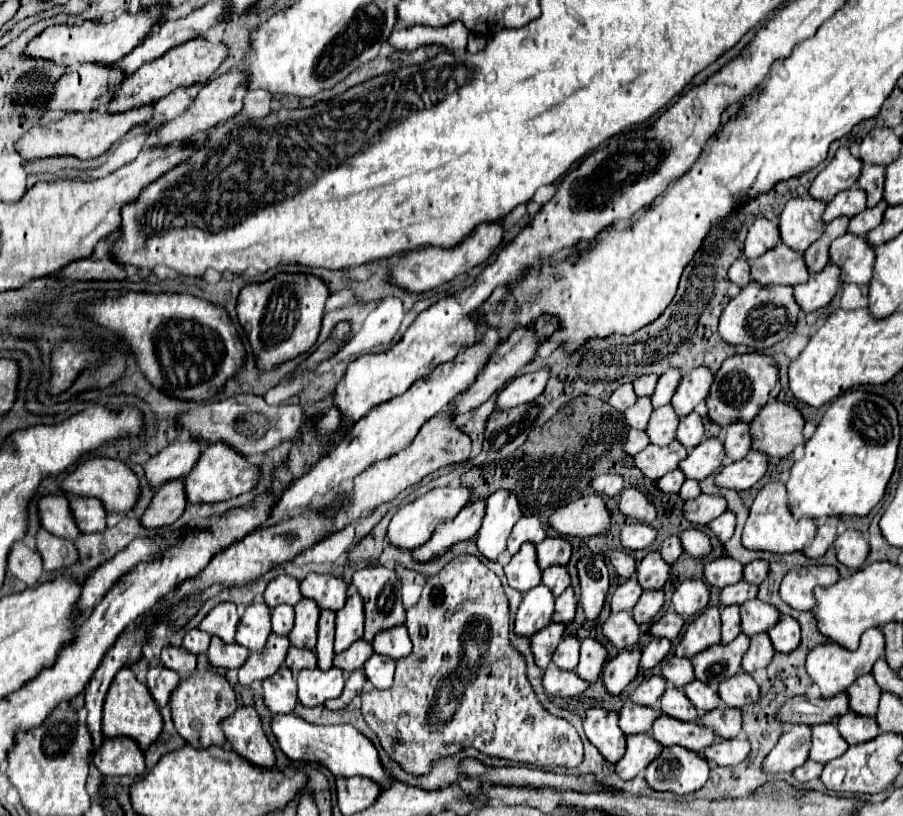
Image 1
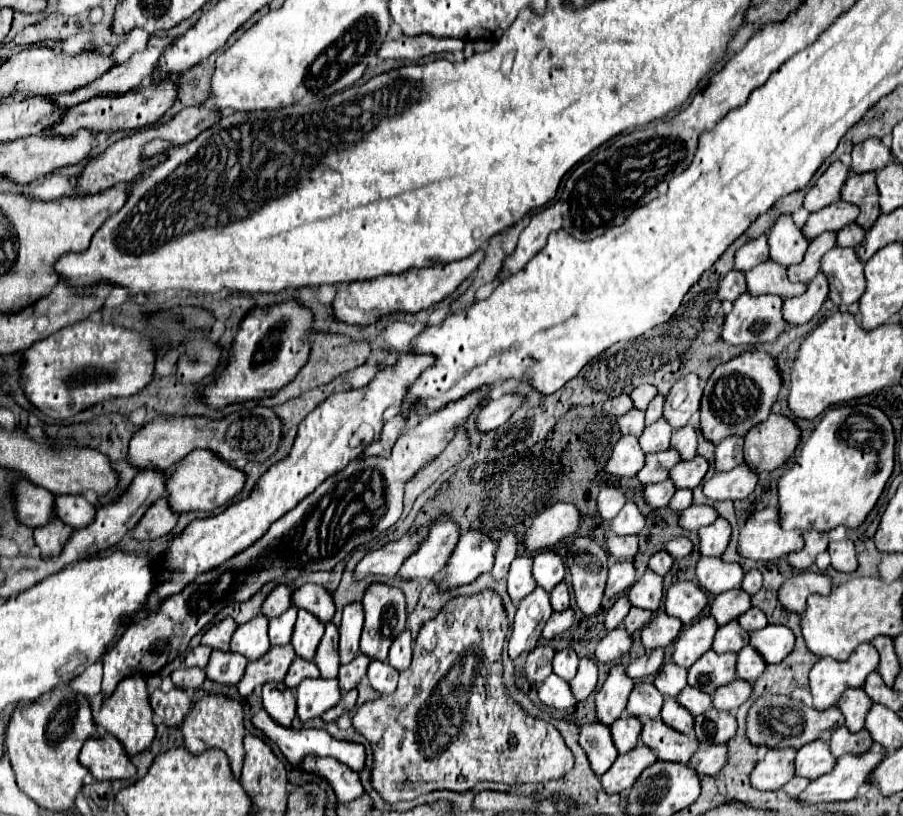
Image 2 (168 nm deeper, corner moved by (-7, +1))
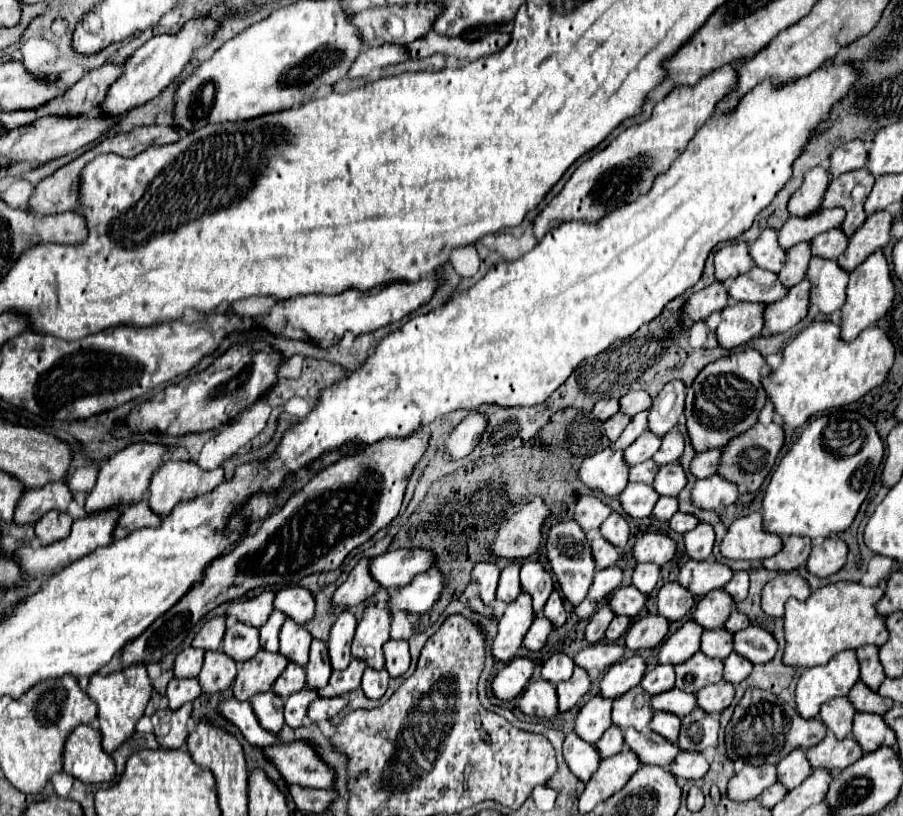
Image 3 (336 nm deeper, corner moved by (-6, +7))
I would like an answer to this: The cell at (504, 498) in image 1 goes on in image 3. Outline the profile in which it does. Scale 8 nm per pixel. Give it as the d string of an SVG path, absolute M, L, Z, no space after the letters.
M431 567L429 571L417 575L409 585L401 587L389 599L389 609L395 611L413 611L425 613L429 611L443 593L443 575Z

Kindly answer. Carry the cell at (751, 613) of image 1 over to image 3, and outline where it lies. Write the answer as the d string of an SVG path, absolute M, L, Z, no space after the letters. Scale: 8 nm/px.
M733 609L733 613L731 613L731 617L727 619L727 623L725 623L725 629L729 629L729 631L733 631L733 633L737 633L737 631L741 631L743 627L749 627L751 625L751 621L749 621L749 617L745 615L745 613L741 613L741 611L737 611L737 609Z

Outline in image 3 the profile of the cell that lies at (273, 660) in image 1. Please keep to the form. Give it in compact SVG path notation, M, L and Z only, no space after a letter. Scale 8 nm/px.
M263 649L247 663L239 663L237 677L233 683L235 699L247 701L251 695L259 691L269 691L285 667L287 659L283 659L283 655L269 653Z

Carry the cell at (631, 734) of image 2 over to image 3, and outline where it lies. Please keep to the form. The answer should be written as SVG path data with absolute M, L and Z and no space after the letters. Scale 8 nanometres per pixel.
M609 727L603 737L599 739L599 743L595 743L597 749L599 749L599 755L601 759L605 757L611 757L611 755L617 755L621 749L623 749L623 735L621 735L621 729L619 727Z

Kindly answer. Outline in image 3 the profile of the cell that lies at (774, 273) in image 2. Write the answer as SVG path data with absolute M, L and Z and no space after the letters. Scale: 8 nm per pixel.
M753 267L751 271L739 275L729 283L729 297L735 301L753 301L753 303L775 303L787 295L789 287L779 283L777 273L763 271Z

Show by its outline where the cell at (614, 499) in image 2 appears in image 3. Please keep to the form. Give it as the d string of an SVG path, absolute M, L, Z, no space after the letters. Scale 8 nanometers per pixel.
M587 495L587 497L581 497L575 507L575 521L587 533L591 529L597 529L611 515L611 511L613 509L607 503L603 503L599 497Z

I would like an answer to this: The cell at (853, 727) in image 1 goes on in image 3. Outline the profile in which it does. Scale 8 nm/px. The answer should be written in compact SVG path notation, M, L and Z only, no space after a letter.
M831 731L827 733L827 737L817 743L815 747L807 749L807 757L811 761L811 767L827 767L827 769L845 769L851 763L855 763L859 757L863 755L863 749L859 747L859 743L855 743L855 739L847 737L847 739L835 739L835 735L831 735Z

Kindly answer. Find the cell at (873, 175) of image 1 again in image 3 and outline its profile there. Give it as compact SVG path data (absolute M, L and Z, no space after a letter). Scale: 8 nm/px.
M857 169L833 177L823 199L823 207L843 207L847 211L841 229L851 237L867 219L863 203L873 189L875 177L867 169Z

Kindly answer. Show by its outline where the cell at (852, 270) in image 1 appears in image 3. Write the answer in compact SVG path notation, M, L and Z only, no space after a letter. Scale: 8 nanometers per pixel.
M821 259L813 271L809 265L807 277L811 281L811 299L813 303L817 303L821 313L829 315L835 309L843 307L847 297L845 289L847 289L849 271L843 271L843 267L839 267L835 259Z

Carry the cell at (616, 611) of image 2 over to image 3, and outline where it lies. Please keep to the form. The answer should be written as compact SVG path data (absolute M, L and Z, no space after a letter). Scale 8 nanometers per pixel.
M609 603L601 605L601 607L593 613L593 617L591 617L591 621L589 621L587 629L585 629L587 641L589 641L589 643L599 643L599 641L603 641L603 639L605 639L605 631L607 631L607 627L609 627L609 623L611 623L613 617L615 617L615 613L611 611L611 605L609 605Z

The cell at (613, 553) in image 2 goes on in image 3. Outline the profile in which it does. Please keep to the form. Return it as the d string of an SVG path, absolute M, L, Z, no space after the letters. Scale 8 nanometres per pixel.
M601 535L591 541L591 549L593 549L595 561L597 561L597 569L611 567L621 557L621 549L619 547L611 547L611 543L607 543L607 539L603 539Z

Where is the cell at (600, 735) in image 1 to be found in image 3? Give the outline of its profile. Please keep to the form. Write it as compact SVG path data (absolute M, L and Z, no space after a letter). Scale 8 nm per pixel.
M571 731L567 735L567 739L563 743L563 755L565 755L565 761L571 767L571 771L581 781L589 781L601 763L599 751L595 751L595 745L583 743L583 739L579 739L579 735L575 735L575 731Z

